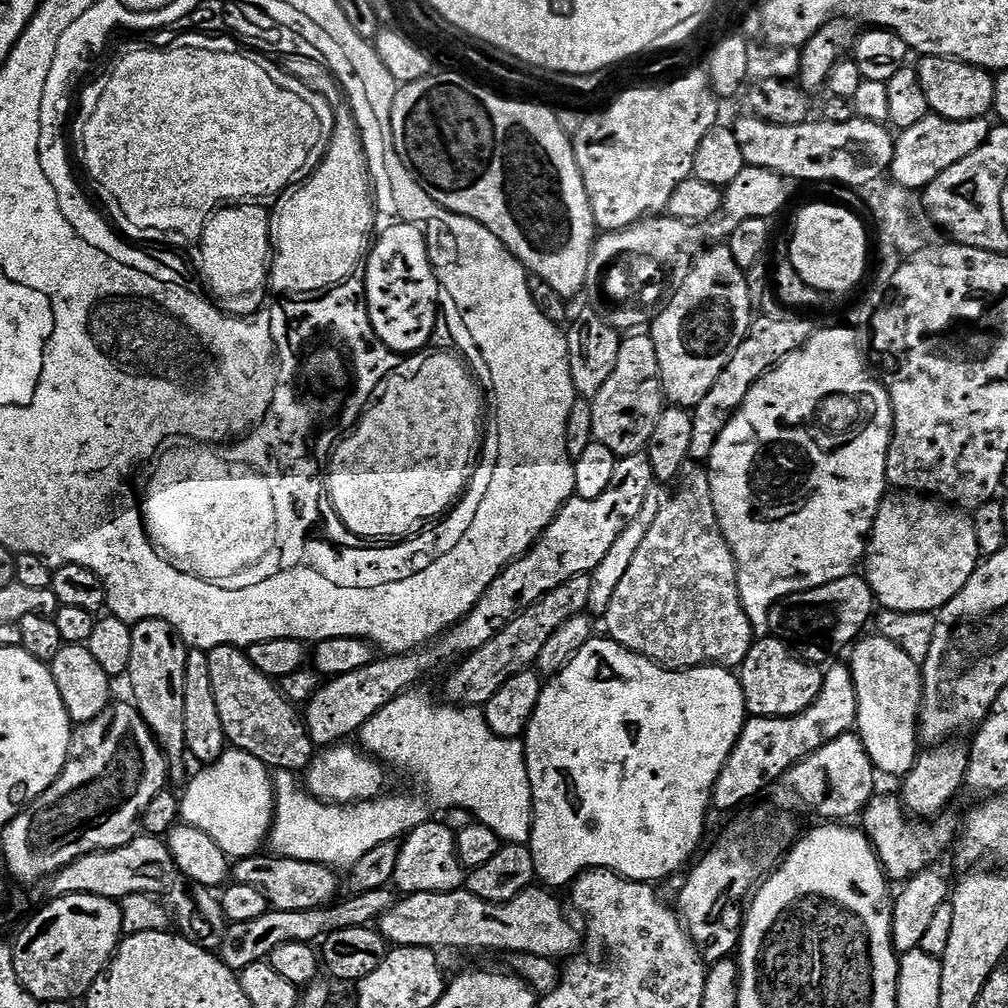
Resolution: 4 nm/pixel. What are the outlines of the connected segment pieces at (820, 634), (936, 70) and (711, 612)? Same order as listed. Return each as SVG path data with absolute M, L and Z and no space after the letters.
M863 575L843 576L834 582L826 582L826 586L795 592L785 600L779 600L768 615L767 631L793 645L813 644L820 652L836 652L861 639L863 628L868 620L870 624L876 607L876 596Z
M920 56L915 65L918 82L922 82L922 90L926 94L926 102L930 102L932 112L937 116L966 122L982 120L996 104L996 84L993 73L987 68L979 68L970 62L951 60L945 56Z
M676 492L657 510L620 581L612 588L604 624L611 640L669 670L705 666L740 668L753 646L754 629L742 606L736 559L720 528L711 492Z

